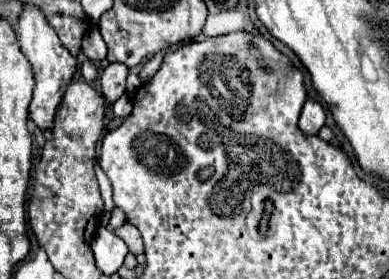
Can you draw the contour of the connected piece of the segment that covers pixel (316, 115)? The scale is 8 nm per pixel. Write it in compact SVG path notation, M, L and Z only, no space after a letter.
M308 99L304 103L304 109L302 109L302 115L300 115L300 123L298 127L308 133L308 135L316 135L320 131L320 127L324 125L326 121L326 113L322 109L322 105L314 99Z

